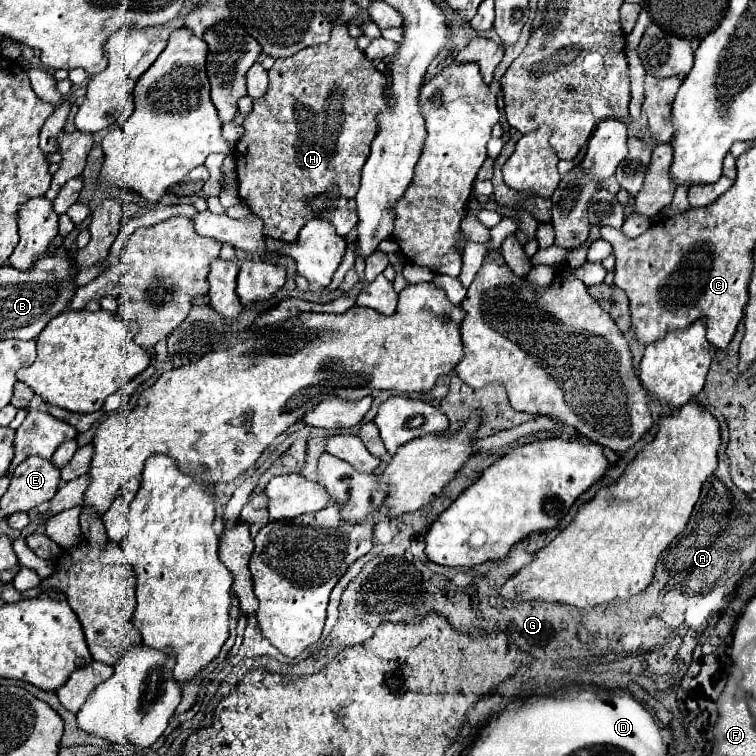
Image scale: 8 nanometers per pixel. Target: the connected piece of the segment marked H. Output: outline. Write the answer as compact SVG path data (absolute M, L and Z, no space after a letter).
M337 25L331 31L331 39L327 43L315 45L315 47L307 47L299 53L295 53L293 57L287 59L277 59L273 69L269 71L269 91L265 93L265 97L253 101L253 111L247 115L245 119L245 135L239 141L239 145L235 147L235 163L237 163L237 181L239 181L239 197L241 201L253 211L257 213L263 221L265 221L265 235L283 243L295 243L297 235L301 231L301 227L311 221L311 219L327 219L337 235L345 237L355 225L357 225L357 213L355 213L355 193L359 189L359 175L361 175L361 167L369 157L369 149L371 149L371 141L377 135L377 115L383 113L387 109L387 79L381 71L375 69L375 65L371 65L371 61L365 57L365 53L361 53L357 49L357 41L347 33L347 25Z

